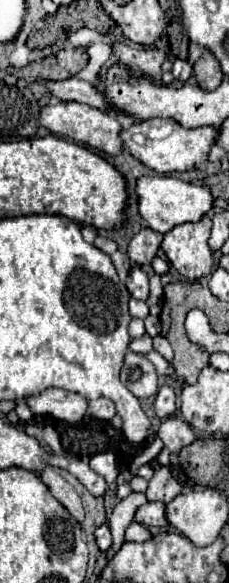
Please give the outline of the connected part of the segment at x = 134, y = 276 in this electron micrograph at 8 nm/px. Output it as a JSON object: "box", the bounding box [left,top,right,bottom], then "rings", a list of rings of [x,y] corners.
{"box":[127,267,149,301],"rings":[[[133,267],[131,273],[129,273],[129,279],[127,279],[127,289],[129,289],[131,297],[135,297],[139,301],[147,301],[147,297],[149,297],[149,277],[139,267]]]}

